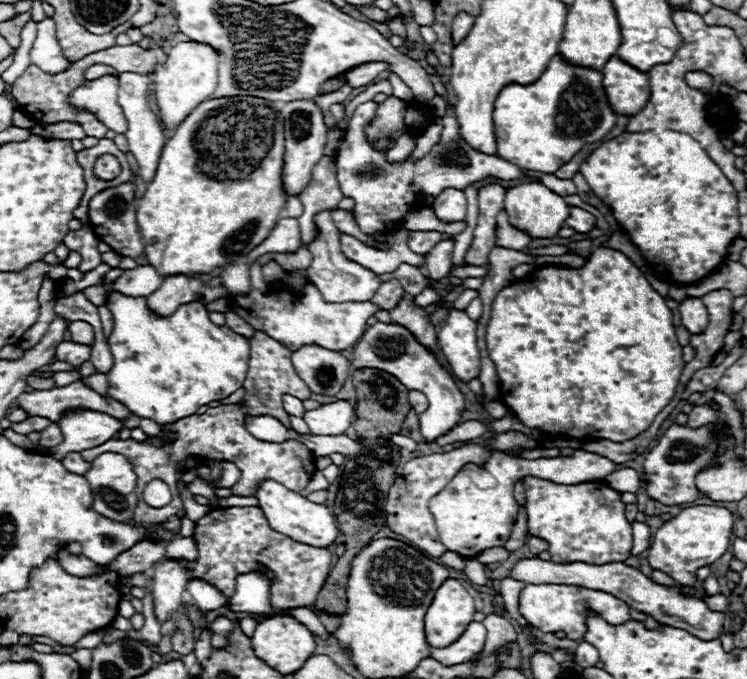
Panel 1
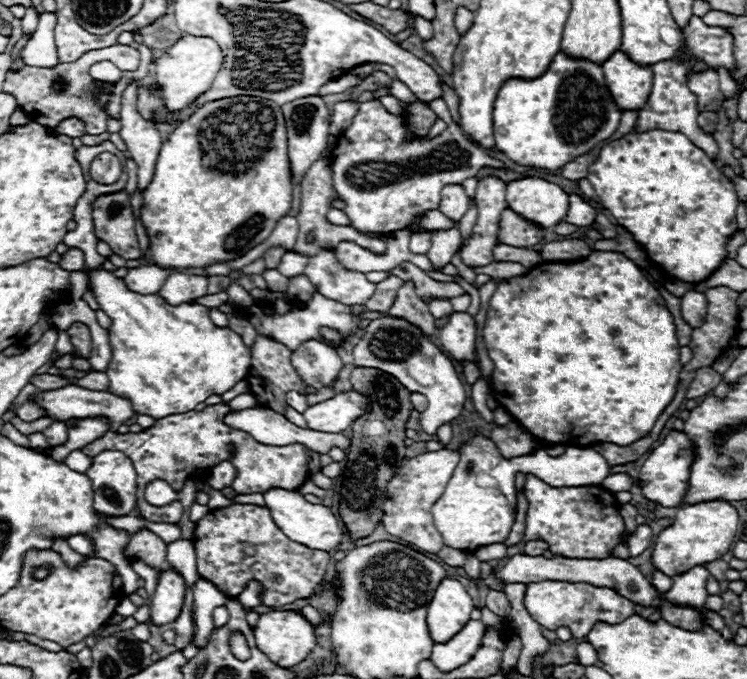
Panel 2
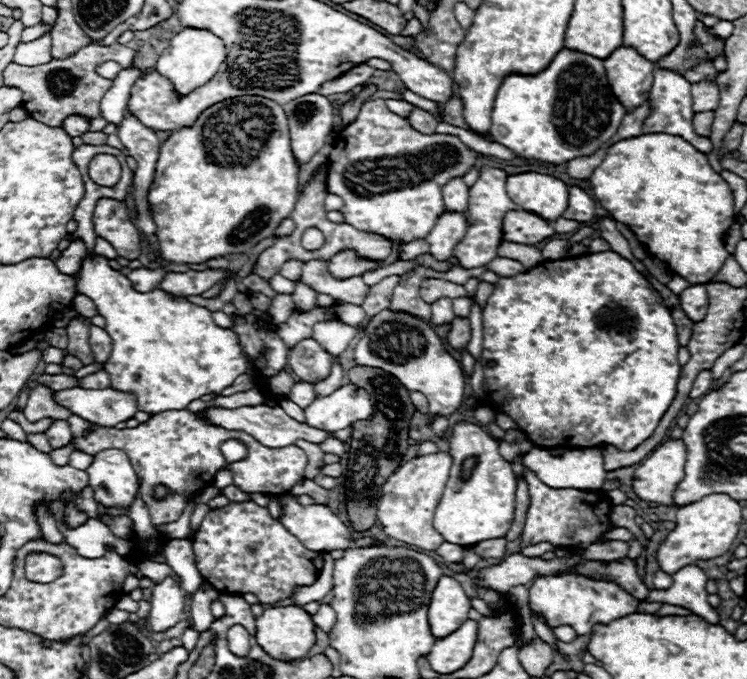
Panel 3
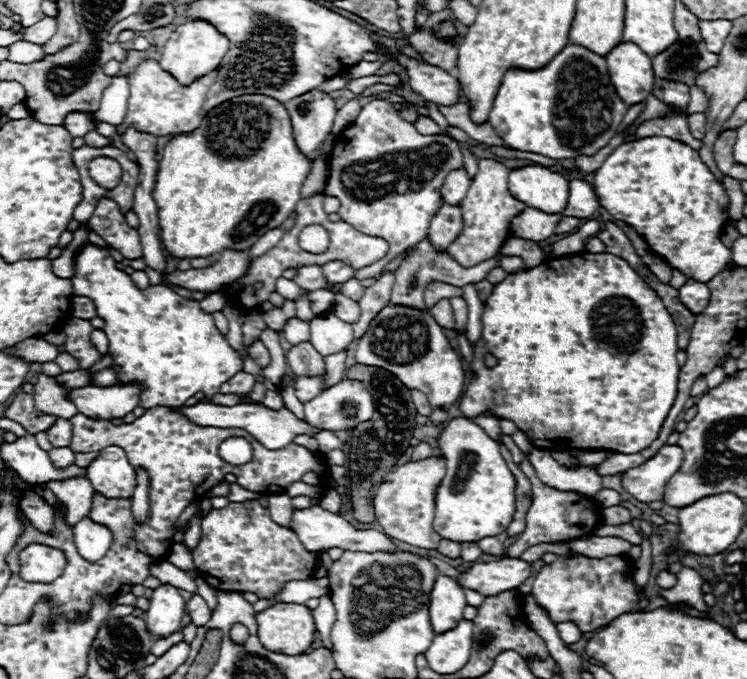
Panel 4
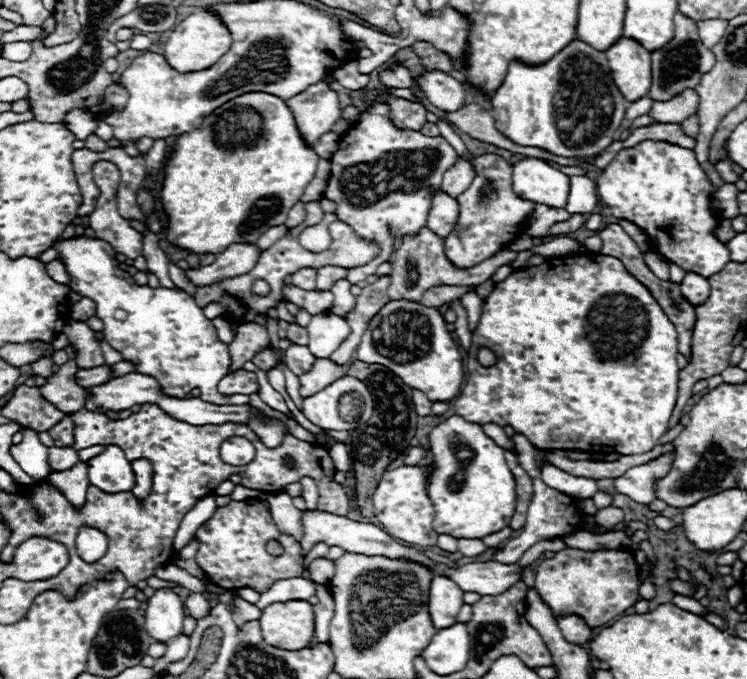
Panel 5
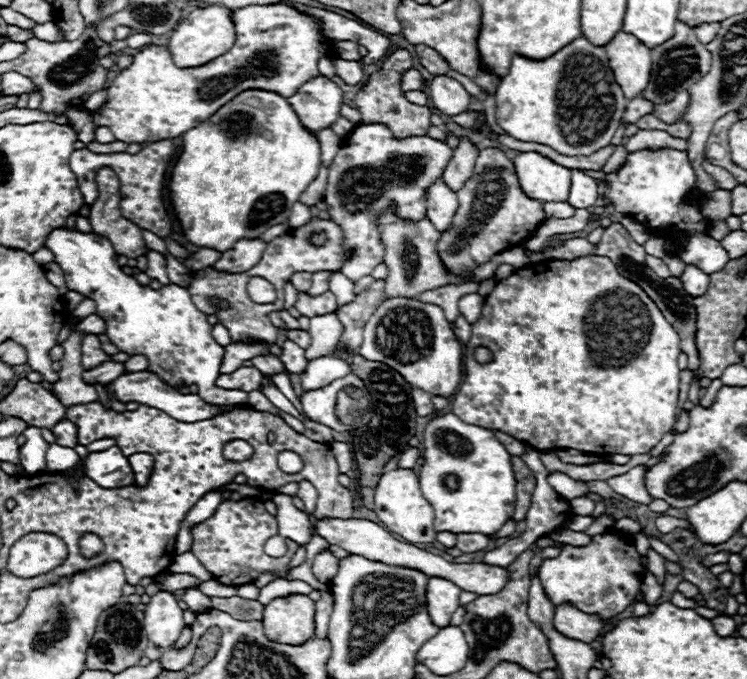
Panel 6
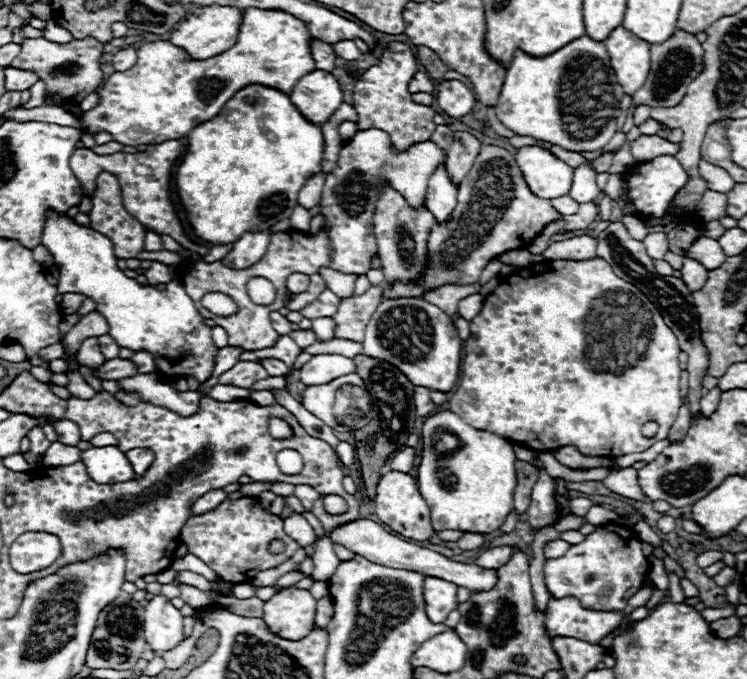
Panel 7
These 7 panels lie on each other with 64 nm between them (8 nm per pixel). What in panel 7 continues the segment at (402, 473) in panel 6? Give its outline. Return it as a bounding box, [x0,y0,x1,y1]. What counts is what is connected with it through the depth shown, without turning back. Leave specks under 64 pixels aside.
[374,472,434,540]

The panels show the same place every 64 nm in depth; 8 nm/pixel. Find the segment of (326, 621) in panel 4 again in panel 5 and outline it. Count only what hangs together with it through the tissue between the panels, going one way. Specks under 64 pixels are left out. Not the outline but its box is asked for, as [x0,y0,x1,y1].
[314,584,334,642]

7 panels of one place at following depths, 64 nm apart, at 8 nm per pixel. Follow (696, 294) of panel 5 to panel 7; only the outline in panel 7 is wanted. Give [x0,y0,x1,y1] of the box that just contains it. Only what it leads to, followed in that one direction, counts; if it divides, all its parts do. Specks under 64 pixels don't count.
[682,256,708,290]

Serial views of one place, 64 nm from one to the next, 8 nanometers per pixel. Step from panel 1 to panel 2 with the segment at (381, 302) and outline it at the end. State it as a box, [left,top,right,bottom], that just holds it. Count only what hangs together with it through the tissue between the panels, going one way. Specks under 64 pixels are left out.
[364,276,402,312]

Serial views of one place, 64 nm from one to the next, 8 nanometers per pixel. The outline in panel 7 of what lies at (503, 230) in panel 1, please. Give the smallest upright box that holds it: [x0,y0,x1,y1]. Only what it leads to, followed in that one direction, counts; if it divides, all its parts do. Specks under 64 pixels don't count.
[552,194,580,216]

